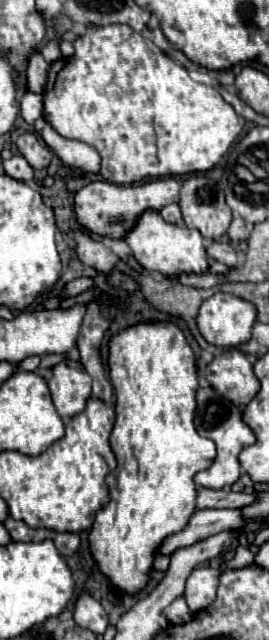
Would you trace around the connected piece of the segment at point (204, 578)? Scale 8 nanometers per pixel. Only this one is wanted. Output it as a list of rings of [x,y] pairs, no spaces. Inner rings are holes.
[[[211,566],[195,568],[191,572],[191,576],[187,578],[187,586],[185,586],[185,594],[183,596],[187,600],[187,606],[193,612],[199,612],[199,610],[207,608],[215,600],[219,576],[221,576],[221,572],[211,568]]]

